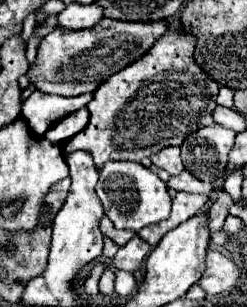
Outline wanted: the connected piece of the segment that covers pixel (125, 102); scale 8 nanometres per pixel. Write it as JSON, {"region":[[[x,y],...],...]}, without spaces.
{"region":[[[169,28],[141,58],[137,58],[137,62],[131,62],[99,86],[99,90],[93,94],[93,100],[87,104],[91,112],[89,124],[85,126],[85,130],[81,130],[81,134],[77,134],[77,138],[65,142],[63,150],[89,150],[97,168],[101,168],[109,160],[141,162],[143,158],[157,154],[167,146],[181,146],[191,132],[197,132],[205,126],[213,126],[213,110],[217,108],[219,84],[201,66],[197,66],[193,58],[195,44],[197,38],[193,34]]]}

